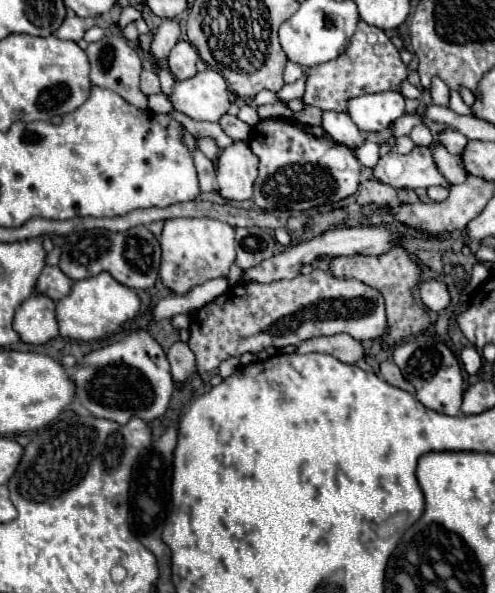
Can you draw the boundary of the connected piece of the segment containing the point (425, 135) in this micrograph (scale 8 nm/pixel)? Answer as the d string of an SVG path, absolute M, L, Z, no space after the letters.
M417 124L413 130L411 130L411 140L417 144L417 146L429 146L431 144L431 132L429 132L429 128L427 128L427 124Z

